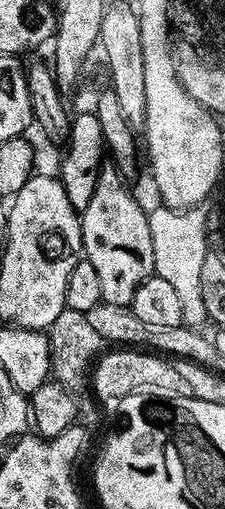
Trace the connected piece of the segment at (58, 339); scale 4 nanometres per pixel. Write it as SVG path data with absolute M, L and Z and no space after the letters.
M64 308L55 318L55 322L47 330L49 338L49 367L51 376L58 384L62 384L73 396L77 404L80 419L86 429L97 428L103 421L103 413L91 391L91 373L95 361L106 351L107 341L103 334L98 334L91 322L87 322L85 313L79 310Z

